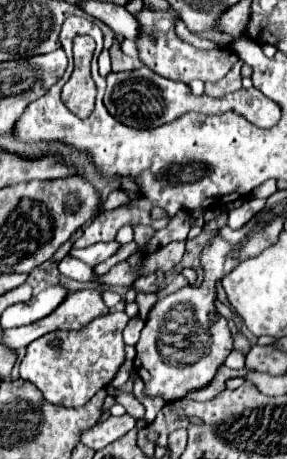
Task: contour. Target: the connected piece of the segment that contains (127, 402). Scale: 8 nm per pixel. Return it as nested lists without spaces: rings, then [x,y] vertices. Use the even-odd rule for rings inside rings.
[[[120,394],[116,398],[122,406],[126,409],[126,412],[130,412],[134,418],[142,418],[144,416],[144,406],[134,398],[134,394]]]

